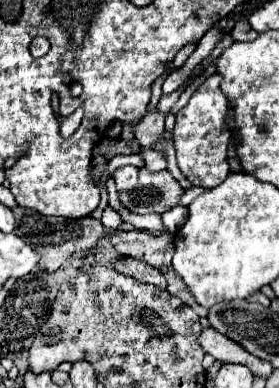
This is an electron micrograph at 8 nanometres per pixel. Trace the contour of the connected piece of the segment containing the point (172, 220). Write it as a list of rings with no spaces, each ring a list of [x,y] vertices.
[[[175,206],[163,214],[163,224],[171,234],[175,234],[175,230],[179,226],[183,226],[185,220],[187,220],[187,208],[185,206]]]

